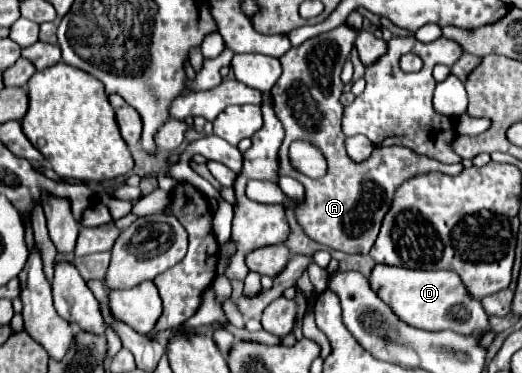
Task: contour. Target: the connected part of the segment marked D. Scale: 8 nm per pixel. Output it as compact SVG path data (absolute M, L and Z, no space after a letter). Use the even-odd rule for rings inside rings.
M377 265L369 277L373 291L397 313L399 319L411 327L425 331L443 331L451 329L461 335L485 333L489 331L487 313L481 301L475 301L465 289L459 275L453 271L413 271L389 265ZM457 307L457 309L453 309Z

